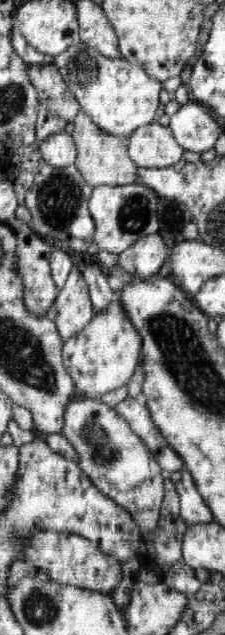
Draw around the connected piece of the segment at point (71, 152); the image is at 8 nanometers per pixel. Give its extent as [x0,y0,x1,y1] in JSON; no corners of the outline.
[40,132,78,168]

